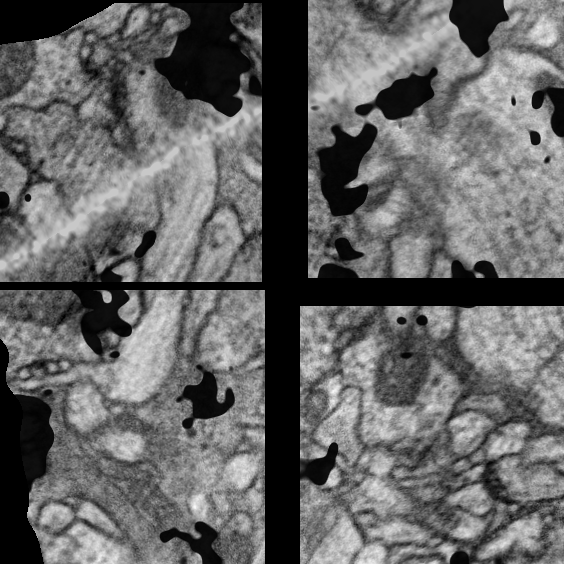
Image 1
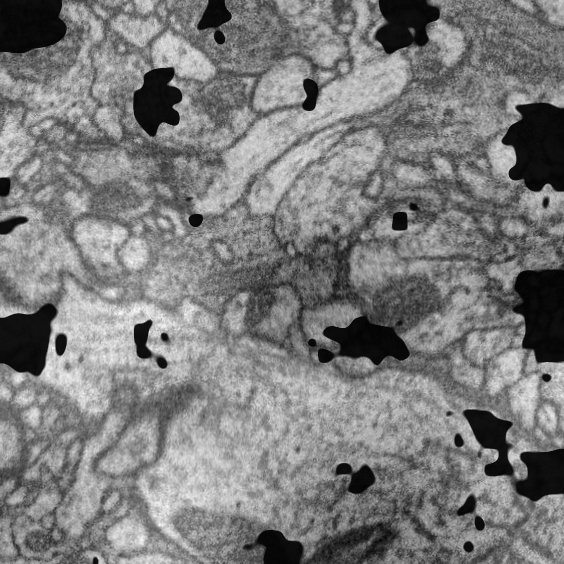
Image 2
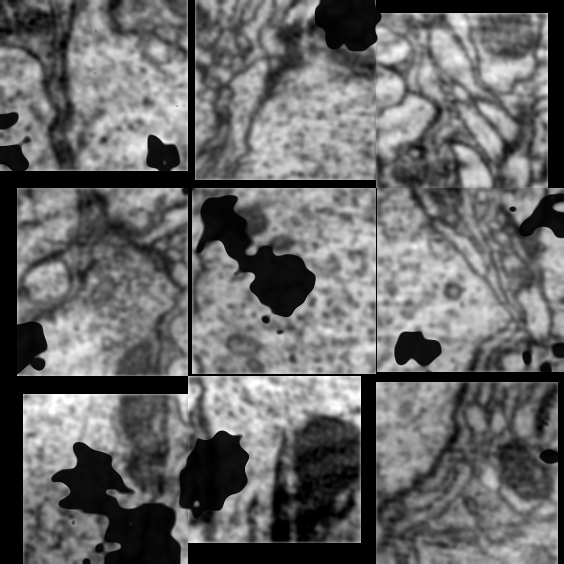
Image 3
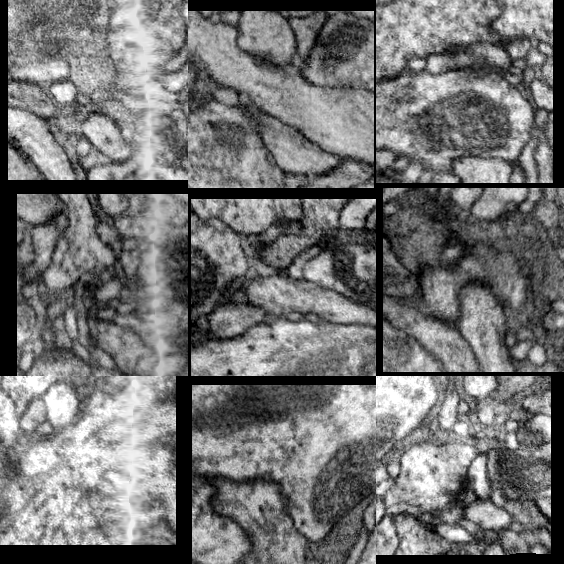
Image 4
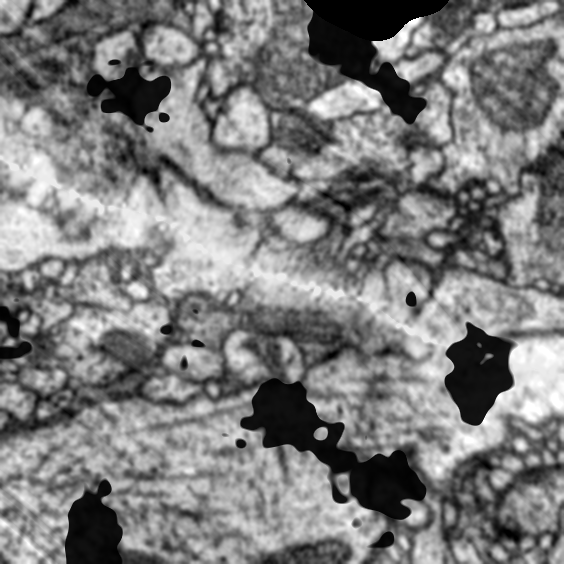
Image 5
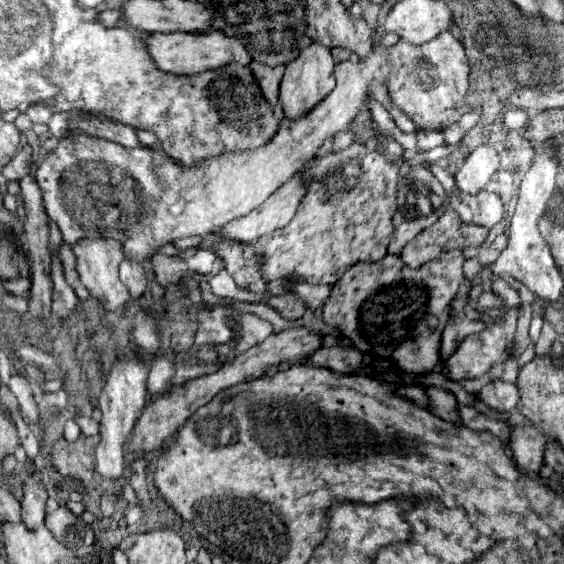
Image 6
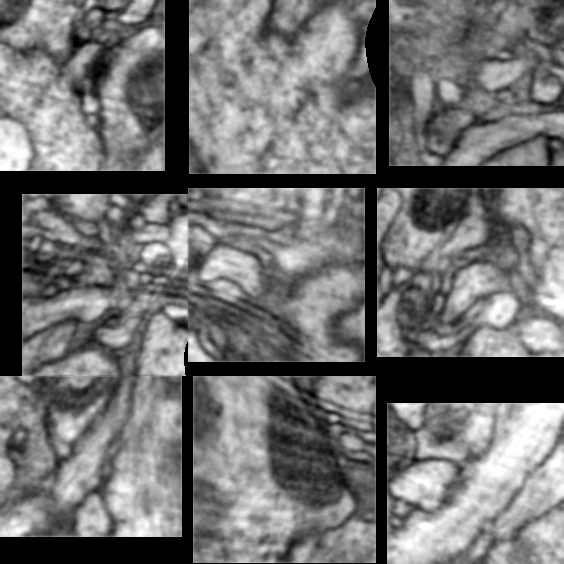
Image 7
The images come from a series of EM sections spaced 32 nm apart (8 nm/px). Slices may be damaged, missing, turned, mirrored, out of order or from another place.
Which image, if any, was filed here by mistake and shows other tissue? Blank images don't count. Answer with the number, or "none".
3

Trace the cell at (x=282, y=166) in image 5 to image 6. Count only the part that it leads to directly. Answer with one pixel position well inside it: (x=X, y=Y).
(x=271, y=79)

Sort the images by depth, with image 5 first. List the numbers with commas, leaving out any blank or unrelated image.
5, 2, 1, 7, 4, 6

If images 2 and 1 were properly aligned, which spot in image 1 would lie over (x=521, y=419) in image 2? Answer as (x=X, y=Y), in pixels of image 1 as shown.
(x=560, y=442)

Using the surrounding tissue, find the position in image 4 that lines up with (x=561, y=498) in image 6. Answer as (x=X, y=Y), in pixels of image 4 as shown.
(x=32, y=454)

